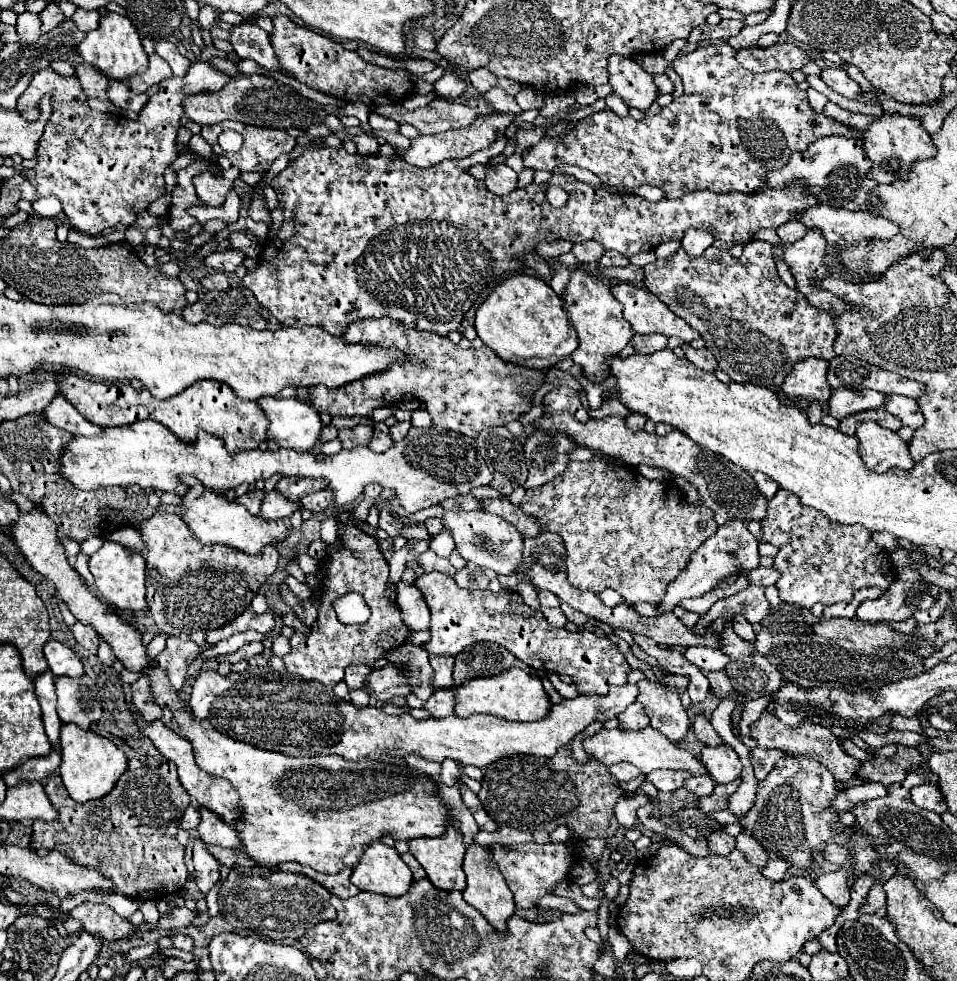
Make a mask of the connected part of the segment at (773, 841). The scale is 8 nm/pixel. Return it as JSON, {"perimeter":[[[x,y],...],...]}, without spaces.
{"perimeter":[[[782,757],[756,787],[752,809],[738,817],[742,829],[752,829],[752,837],[764,847],[768,857],[784,857],[788,865],[802,871],[812,867],[814,847],[840,835],[844,829],[838,811],[832,807],[838,789],[832,773],[810,757]]]}

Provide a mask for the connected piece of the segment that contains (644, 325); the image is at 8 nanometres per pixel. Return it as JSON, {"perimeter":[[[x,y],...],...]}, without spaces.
{"perimeter":[[[618,283],[612,287],[612,295],[624,305],[624,317],[636,333],[662,333],[666,337],[680,337],[686,343],[700,339],[696,329],[692,329],[684,319],[676,317],[668,305],[664,305],[650,291],[628,283]]]}

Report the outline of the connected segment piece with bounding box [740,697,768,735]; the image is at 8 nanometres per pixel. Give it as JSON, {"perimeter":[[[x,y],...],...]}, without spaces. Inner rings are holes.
{"perimeter":[[[760,697],[760,699],[746,703],[746,709],[744,709],[744,715],[742,715],[742,721],[740,721],[742,735],[750,735],[750,725],[756,721],[756,717],[760,717],[760,713],[766,707],[768,707],[768,697]]]}

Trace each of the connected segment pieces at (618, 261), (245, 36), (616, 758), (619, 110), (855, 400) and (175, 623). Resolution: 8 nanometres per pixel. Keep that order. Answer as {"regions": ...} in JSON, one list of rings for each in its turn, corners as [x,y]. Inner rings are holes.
{"regions":[[[[606,251],[606,253],[602,255],[600,263],[602,263],[602,265],[608,265],[608,267],[616,267],[616,265],[628,265],[630,259],[626,259],[624,255],[620,255],[620,253],[616,253],[616,251]]],[[[246,23],[236,25],[232,29],[230,43],[240,59],[254,59],[264,69],[284,75],[284,69],[280,69],[274,57],[274,49],[272,49],[268,33],[262,31],[258,25],[246,25]]],[[[646,727],[640,731],[632,731],[632,729],[600,729],[590,737],[584,737],[582,741],[584,751],[588,753],[590,759],[600,761],[602,765],[614,765],[620,761],[628,761],[636,767],[642,769],[642,773],[652,773],[656,769],[682,769],[682,771],[690,771],[692,775],[704,775],[706,769],[704,765],[686,749],[676,747],[674,743],[670,743],[662,733],[656,733],[656,729]]],[[[610,93],[608,97],[606,97],[606,105],[608,105],[608,109],[612,109],[616,115],[620,115],[620,117],[624,117],[624,115],[628,115],[628,107],[620,101],[620,97],[616,97],[616,93]]],[[[836,389],[828,401],[828,407],[830,407],[828,413],[836,419],[844,419],[858,411],[880,409],[880,407],[884,407],[884,397],[888,397],[888,395],[876,393],[874,389],[862,389],[862,391]]],[[[156,513],[142,523],[142,541],[146,543],[146,601],[148,611],[154,617],[154,623],[160,633],[180,635],[192,631],[210,631],[226,625],[244,609],[250,607],[250,601],[262,587],[262,583],[276,571],[278,549],[266,547],[262,555],[246,555],[238,549],[226,545],[200,545],[184,519],[178,515]]]]}

